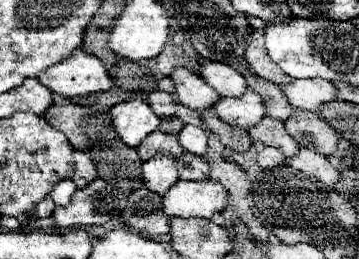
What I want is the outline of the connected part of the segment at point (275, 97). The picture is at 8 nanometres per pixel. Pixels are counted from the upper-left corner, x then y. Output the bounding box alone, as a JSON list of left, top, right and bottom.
[246,75,294,121]

